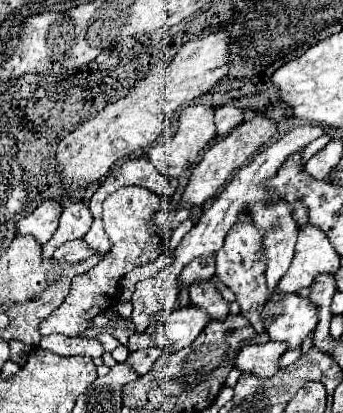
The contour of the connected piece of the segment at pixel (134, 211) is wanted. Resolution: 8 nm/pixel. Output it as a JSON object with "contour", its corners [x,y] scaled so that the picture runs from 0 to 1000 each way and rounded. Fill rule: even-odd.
{"contour":[[[359,453],[300,487],[300,550],[324,579],[324,603],[271,651],[213,671],[207,705],[178,734],[178,743],[120,782],[120,811],[172,806],[195,816],[224,816],[265,792],[277,763],[324,748],[341,734],[335,714],[353,671],[388,656],[394,646],[440,637],[464,617],[475,579],[493,574],[493,564],[475,569],[440,564],[440,535],[452,525],[452,511],[469,501],[475,501],[469,477],[417,453]]]}

